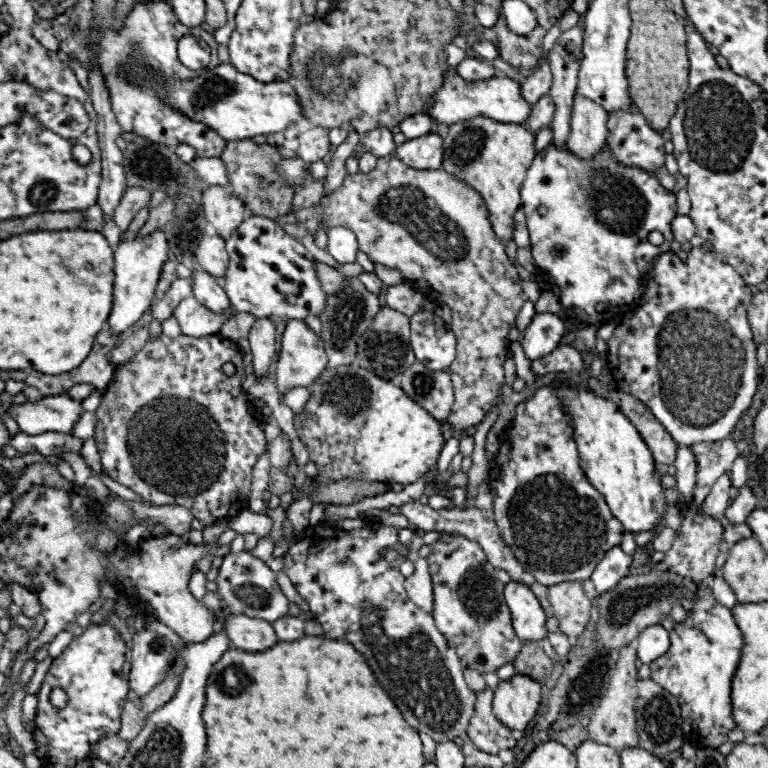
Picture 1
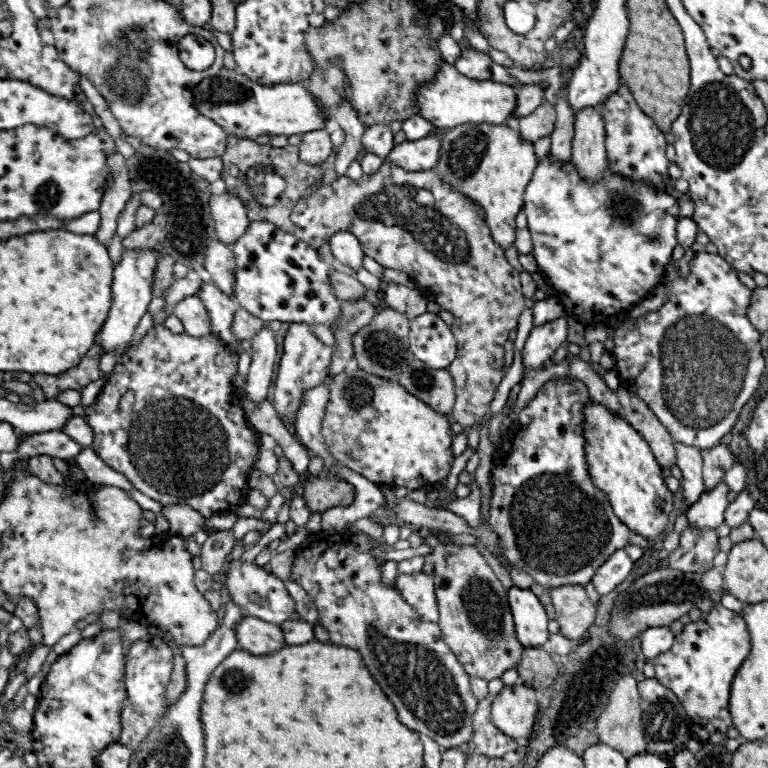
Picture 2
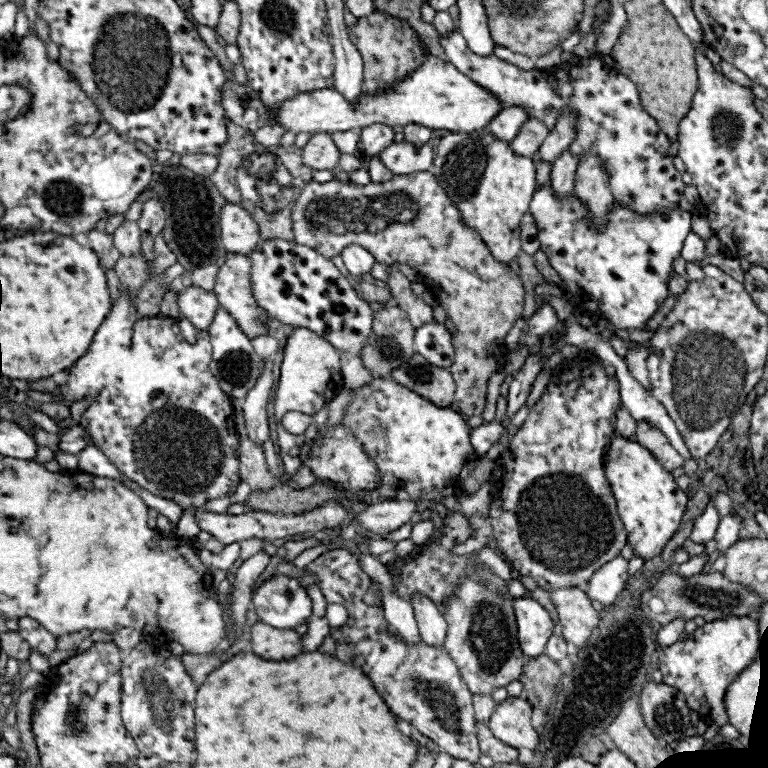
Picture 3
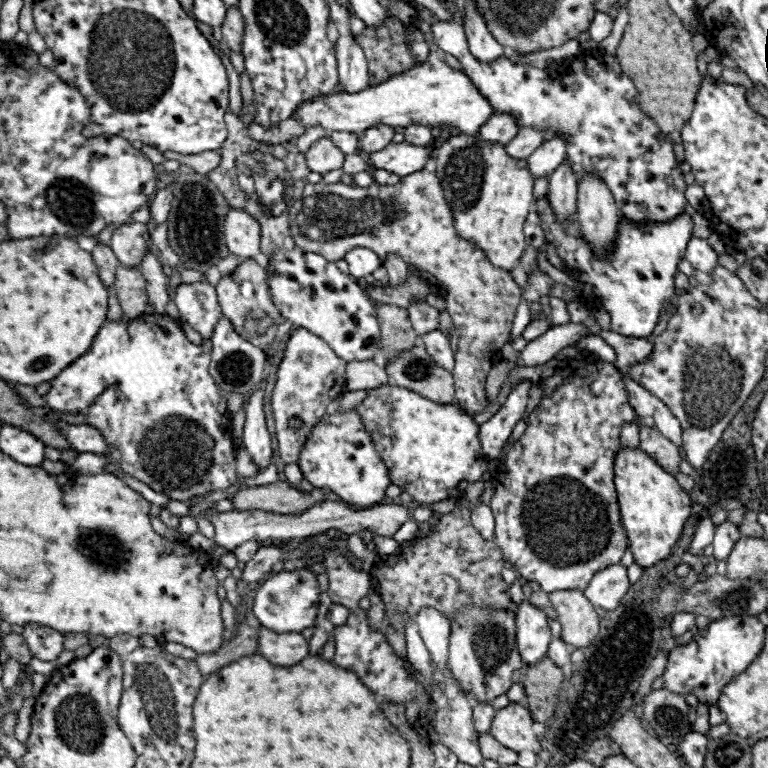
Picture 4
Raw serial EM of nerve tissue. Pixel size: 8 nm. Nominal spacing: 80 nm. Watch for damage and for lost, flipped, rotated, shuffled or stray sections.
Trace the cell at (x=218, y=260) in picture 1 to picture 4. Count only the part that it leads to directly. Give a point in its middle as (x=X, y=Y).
(x=253, y=316)

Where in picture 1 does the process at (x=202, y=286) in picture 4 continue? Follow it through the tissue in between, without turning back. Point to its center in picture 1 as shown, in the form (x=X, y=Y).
(x=196, y=321)

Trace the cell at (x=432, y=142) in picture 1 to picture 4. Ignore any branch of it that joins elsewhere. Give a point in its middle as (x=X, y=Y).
(x=403, y=158)

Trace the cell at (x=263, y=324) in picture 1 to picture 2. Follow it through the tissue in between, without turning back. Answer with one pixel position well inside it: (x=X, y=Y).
(x=263, y=349)

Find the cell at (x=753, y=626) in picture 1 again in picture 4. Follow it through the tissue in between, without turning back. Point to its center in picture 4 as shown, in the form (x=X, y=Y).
(x=760, y=703)

